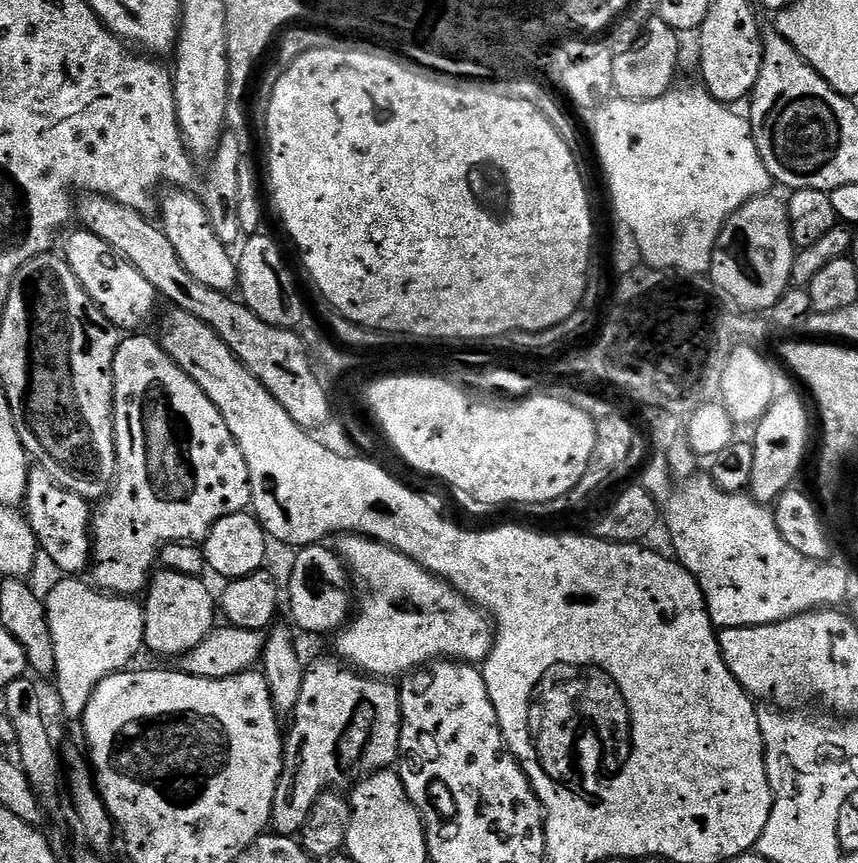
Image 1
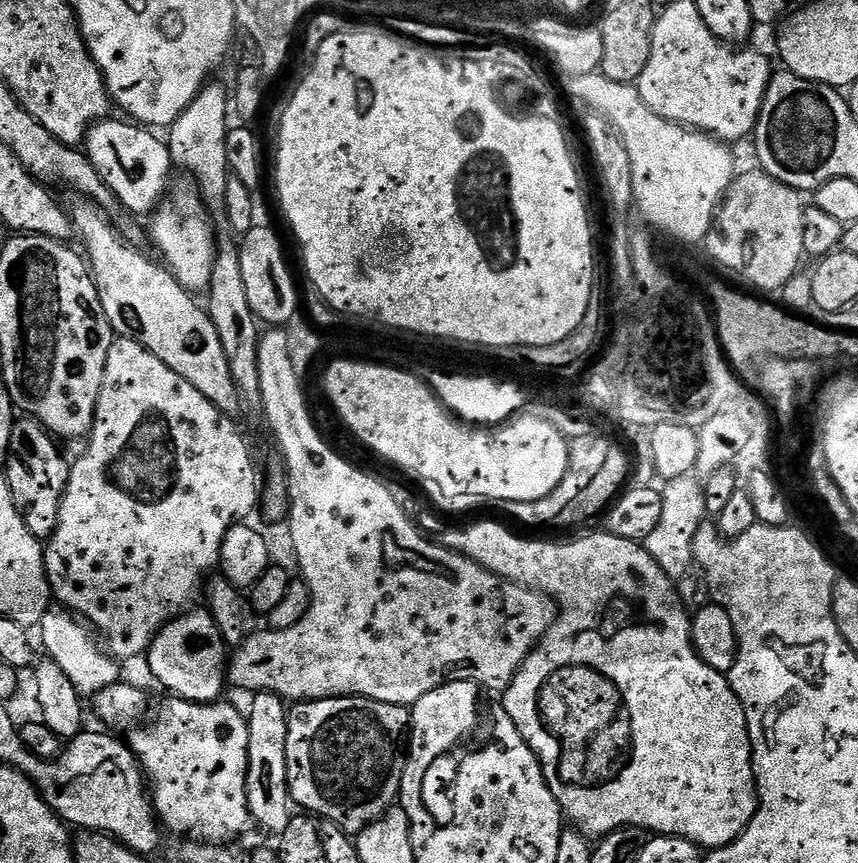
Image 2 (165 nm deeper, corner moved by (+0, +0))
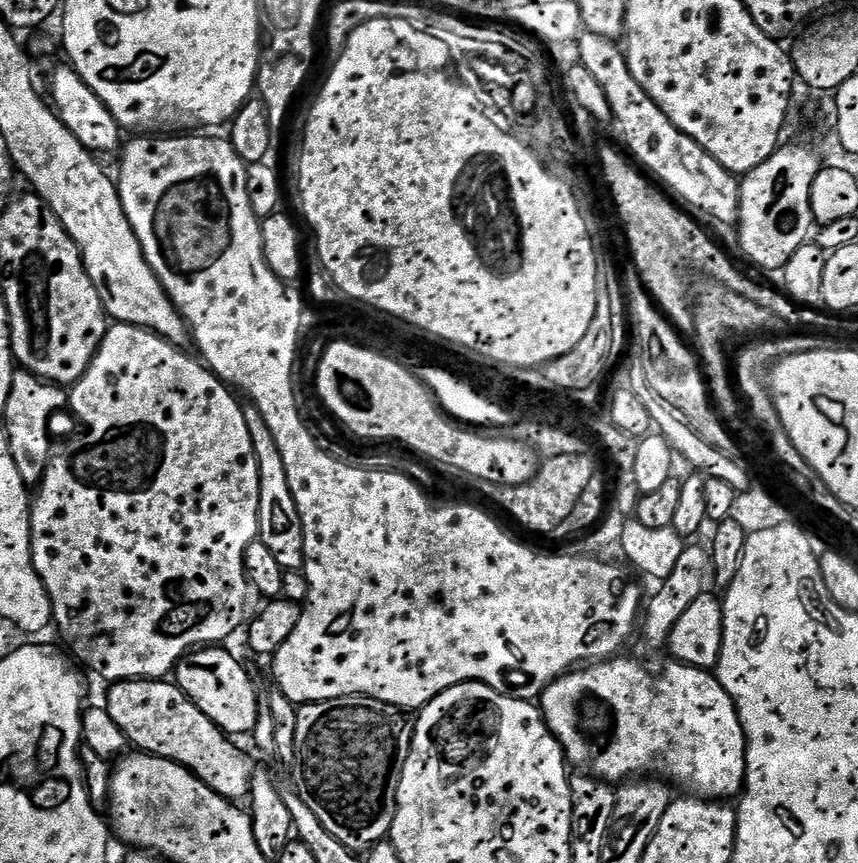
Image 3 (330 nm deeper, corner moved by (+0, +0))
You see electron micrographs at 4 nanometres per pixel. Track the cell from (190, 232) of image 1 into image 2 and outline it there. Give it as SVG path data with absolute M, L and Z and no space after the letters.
M112 119L97 120L89 128L86 137L87 158L94 170L98 170L104 185L116 195L117 200L129 213L137 217L147 217L156 211L160 201L169 191L168 175L174 171L171 150L163 139L160 141L156 137L159 135L155 131L127 119Z

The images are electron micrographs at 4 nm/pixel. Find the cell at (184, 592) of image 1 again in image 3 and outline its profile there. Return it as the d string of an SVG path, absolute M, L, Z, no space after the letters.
M201 646L188 653L174 673L175 683L180 686L202 713L232 738L251 733L256 727L258 702L261 697L256 693L248 672L227 652L224 646Z

